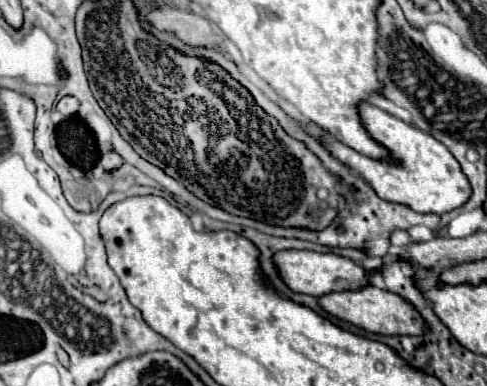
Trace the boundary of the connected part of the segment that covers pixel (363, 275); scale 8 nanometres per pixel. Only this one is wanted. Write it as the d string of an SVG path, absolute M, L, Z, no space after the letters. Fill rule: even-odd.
M284 250L274 256L282 280L294 290L302 294L322 296L338 290L360 290L362 286L368 286L372 282L372 270L366 266L356 264L350 258L332 254L332 252L312 252L312 250Z

